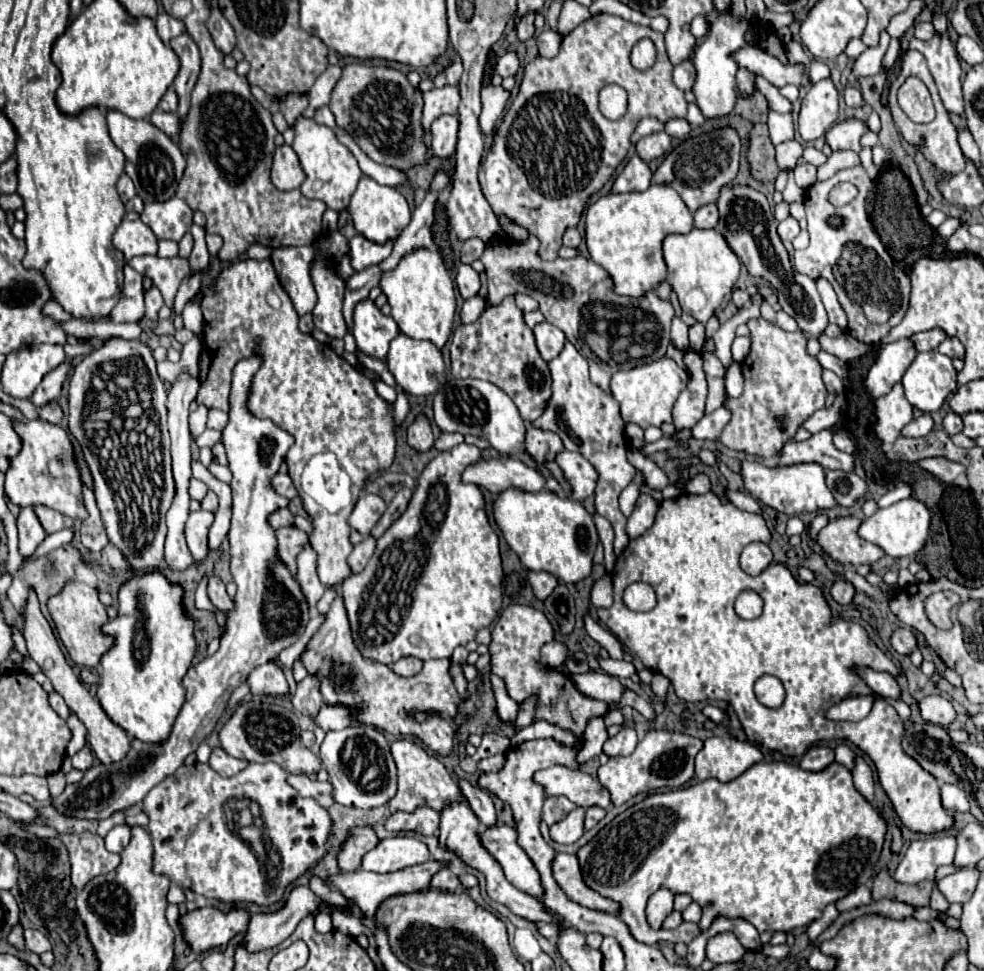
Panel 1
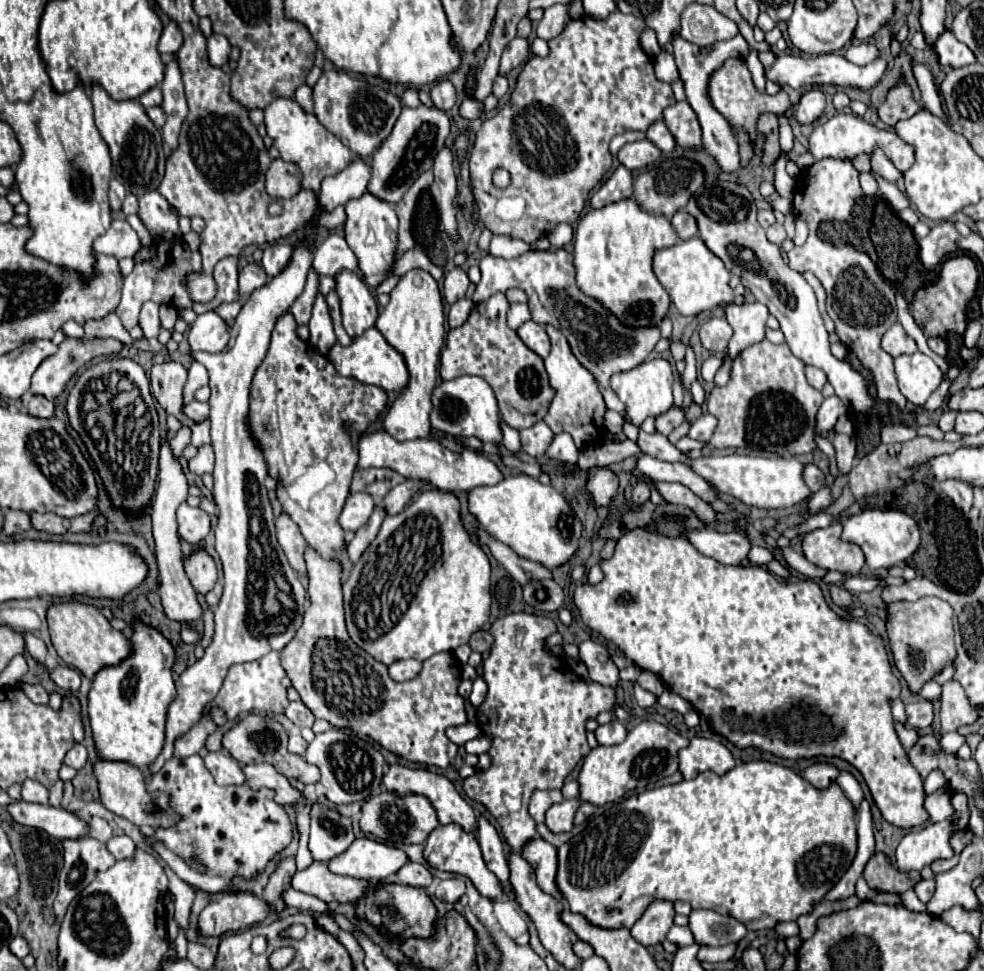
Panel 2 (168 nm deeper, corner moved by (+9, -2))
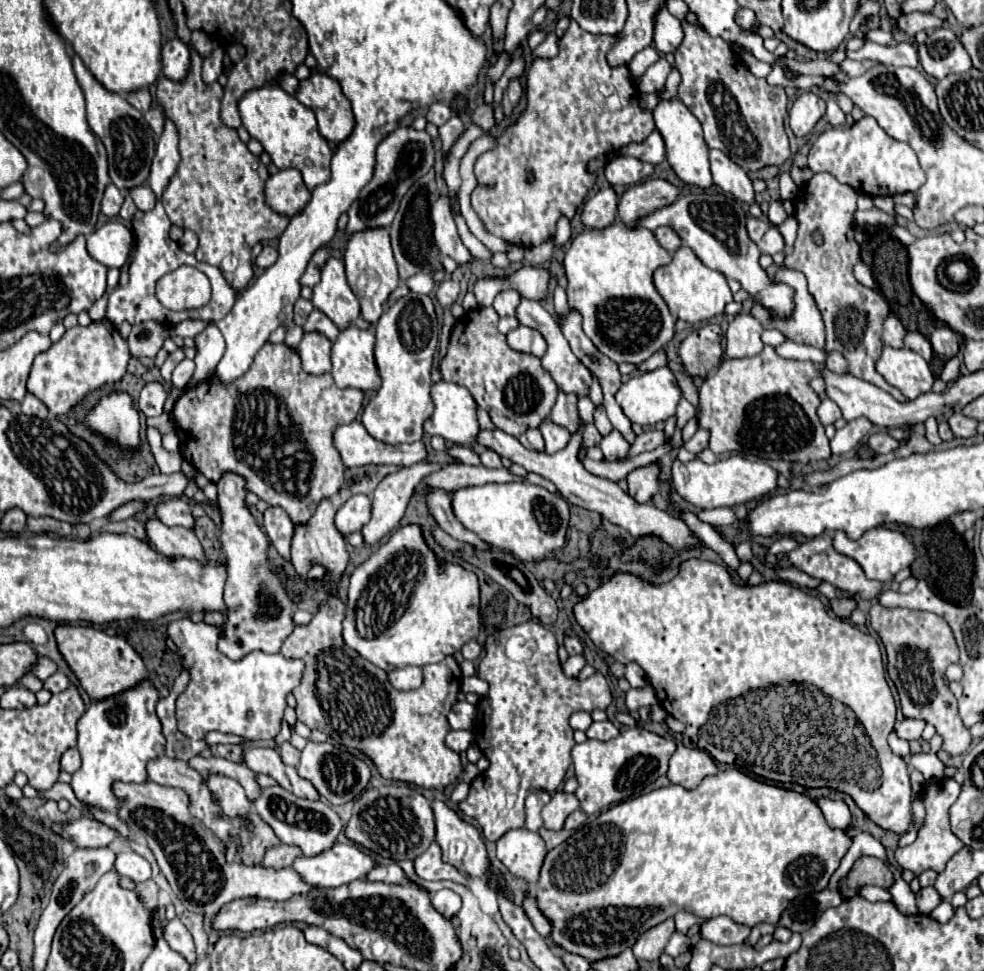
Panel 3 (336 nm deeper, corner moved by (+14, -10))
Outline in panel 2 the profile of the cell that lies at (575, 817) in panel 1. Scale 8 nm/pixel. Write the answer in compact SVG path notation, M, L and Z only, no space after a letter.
M575 797L575 799L565 799L561 803L555 803L549 807L547 811L547 827L553 831L553 833L563 833L563 831L569 831L573 827L573 817L577 813L581 805L581 799Z

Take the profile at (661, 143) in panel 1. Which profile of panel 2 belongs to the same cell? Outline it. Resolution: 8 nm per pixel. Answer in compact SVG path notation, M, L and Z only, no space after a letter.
M643 139L643 141L627 143L619 151L617 159L621 165L625 165L629 171L633 171L633 169L643 169L643 167L653 165L659 159L659 155L661 155L661 151L657 151L657 147L653 147L653 143Z

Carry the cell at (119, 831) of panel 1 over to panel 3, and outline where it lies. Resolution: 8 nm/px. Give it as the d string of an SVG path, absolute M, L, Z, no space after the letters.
M122 851L122 853L118 853L114 869L120 875L130 877L132 881L146 881L152 875L148 861L144 857L140 857L140 855L136 855L134 851Z

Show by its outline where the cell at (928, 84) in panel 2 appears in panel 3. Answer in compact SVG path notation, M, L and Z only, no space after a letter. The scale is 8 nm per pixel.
M882 29L868 31L868 33L866 33L866 39L868 39L868 41L874 41L874 43L878 43L878 45L890 45L890 47L898 45L898 41L892 37L892 33L886 33L886 31L882 31Z

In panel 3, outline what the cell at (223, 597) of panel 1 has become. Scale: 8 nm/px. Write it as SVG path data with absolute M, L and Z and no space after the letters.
M148 521L146 535L156 551L160 551L168 559L196 559L198 563L204 563L204 551L194 535L194 531L184 527L166 527L160 521Z

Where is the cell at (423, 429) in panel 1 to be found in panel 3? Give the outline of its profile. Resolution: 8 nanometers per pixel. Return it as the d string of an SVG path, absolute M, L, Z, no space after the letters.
M408 293L398 299L376 323L376 365L382 377L382 387L362 411L366 431L384 443L416 443L422 439L424 421L432 415L434 403L430 397L432 363L438 345L438 319L428 295Z

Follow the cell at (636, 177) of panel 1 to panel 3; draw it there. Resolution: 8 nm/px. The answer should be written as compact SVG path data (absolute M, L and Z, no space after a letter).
M606 187L584 203L582 223L592 229L602 229L612 225L616 221L616 215L618 215L618 195L614 187Z

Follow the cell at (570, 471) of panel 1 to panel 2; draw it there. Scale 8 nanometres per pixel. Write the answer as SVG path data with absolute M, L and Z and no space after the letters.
M557 433L547 449L547 455L551 459L559 459L559 461L565 461L565 463L577 463L577 455L579 455L579 449L575 447L573 443L573 437L569 433Z

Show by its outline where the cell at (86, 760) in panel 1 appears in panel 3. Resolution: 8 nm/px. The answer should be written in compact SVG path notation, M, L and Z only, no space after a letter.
M68 749L64 755L62 755L62 769L68 771L68 773L74 773L80 769L80 753L78 749Z

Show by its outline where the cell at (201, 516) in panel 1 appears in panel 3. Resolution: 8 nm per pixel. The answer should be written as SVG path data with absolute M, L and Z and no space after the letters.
M174 497L166 503L160 503L158 509L158 519L168 525L168 527L188 527L194 531L194 517L192 517L192 505Z

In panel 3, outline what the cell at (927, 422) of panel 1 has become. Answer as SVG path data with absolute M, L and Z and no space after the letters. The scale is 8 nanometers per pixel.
M878 431L874 435L870 435L868 445L876 451L876 453L890 453L896 451L900 447L900 441L896 441L894 437L890 437L886 431Z

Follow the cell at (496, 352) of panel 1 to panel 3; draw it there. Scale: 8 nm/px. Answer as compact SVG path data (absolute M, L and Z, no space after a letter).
M494 307L472 309L456 321L456 325L452 327L446 355L442 357L442 379L468 387L470 393L474 395L478 407L486 409L488 415L492 417L494 425L512 437L520 437L528 427L538 427L544 419L548 419L550 409L554 407L556 397L558 397L558 387L552 381L552 377L542 369L540 359L508 347L506 335L502 335L498 331L498 313Z

